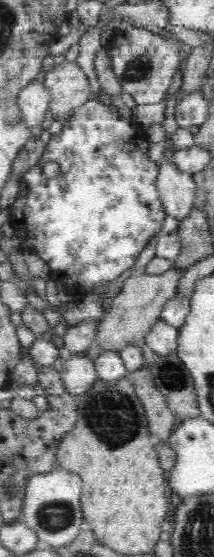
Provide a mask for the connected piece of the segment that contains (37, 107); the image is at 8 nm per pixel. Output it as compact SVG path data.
M31 82L19 92L18 106L21 114L21 121L27 126L35 127L41 125L47 110L49 110L50 95L44 84Z

